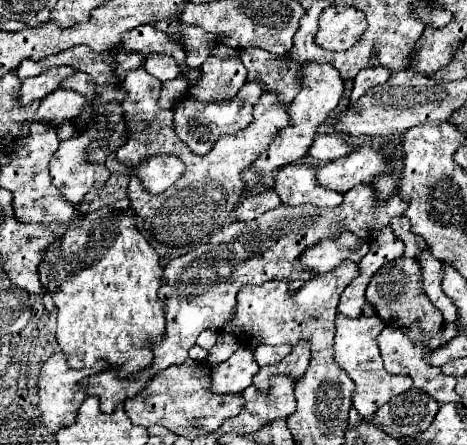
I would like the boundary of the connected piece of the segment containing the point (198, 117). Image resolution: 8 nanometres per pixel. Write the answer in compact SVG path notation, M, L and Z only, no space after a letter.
M246 81L244 87L230 101L224 101L224 103L196 101L192 97L186 97L178 101L178 105L174 107L174 131L190 147L192 153L206 155L220 135L228 135L228 133L236 135L252 121L252 105L260 97L260 93L262 93L262 87L258 83Z

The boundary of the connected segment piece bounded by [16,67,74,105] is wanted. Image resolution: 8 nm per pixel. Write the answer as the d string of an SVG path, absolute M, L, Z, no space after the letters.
M52 67L36 77L28 77L22 81L22 87L20 87L20 93L18 93L18 103L20 105L30 105L34 101L40 101L44 99L48 93L56 91L60 81L66 79L70 73L74 73L72 67Z

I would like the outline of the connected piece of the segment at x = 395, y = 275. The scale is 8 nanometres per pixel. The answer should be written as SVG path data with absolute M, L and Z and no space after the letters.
M394 259L392 263L386 263L376 275L372 277L368 289L366 289L366 301L376 309L378 317L388 325L396 329L410 327L412 323L420 323L420 329L424 337L432 337L440 333L440 327L444 327L444 319L440 311L430 303L430 299L422 291L420 283L420 263L416 259Z

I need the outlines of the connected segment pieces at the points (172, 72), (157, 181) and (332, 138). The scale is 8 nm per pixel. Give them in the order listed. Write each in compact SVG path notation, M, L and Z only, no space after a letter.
M148 55L146 57L146 65L144 69L154 75L160 81L168 81L168 79L176 79L180 75L180 67L176 65L176 61L168 55Z
M154 155L140 163L136 175L142 179L144 187L152 193L162 193L174 185L184 173L184 163L172 155Z
M334 133L318 135L310 147L310 157L316 161L334 161L348 153L350 153L350 147L346 145L346 141Z

